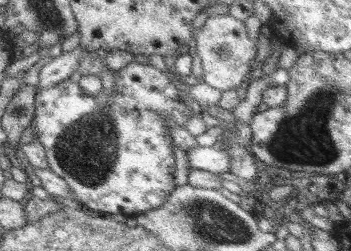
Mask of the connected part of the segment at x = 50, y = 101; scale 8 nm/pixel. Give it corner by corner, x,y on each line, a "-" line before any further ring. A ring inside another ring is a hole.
134,61
115,72
112,94
103,89
97,95
87,94
70,79
39,90
34,99
32,133
45,150
49,169
67,182
72,196
83,209
103,215
134,216
159,208
176,188
174,143
166,119
170,117
176,125
186,127
189,118
198,114
182,102
180,93
182,91
163,71

